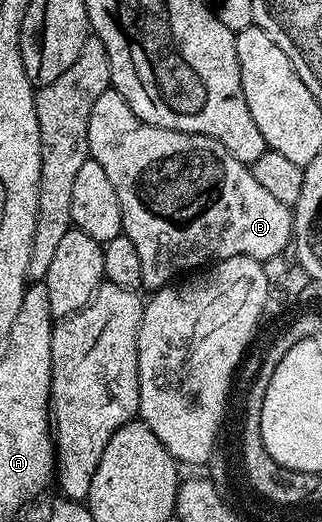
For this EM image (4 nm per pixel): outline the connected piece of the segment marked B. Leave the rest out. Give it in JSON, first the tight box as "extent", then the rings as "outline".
{"extent":[87,90,292,294],"outline":[[[107,90],[104,94],[100,94],[100,98],[96,98],[96,102],[92,106],[91,117],[88,118],[87,142],[90,147],[89,159],[100,162],[100,166],[104,166],[104,174],[108,174],[108,179],[112,181],[112,186],[116,189],[116,198],[120,198],[122,231],[128,238],[132,238],[132,243],[135,244],[136,250],[140,254],[142,288],[145,291],[148,290],[147,293],[153,294],[159,288],[173,285],[175,281],[182,278],[177,278],[177,276],[182,276],[185,272],[192,271],[193,268],[205,269],[219,260],[227,260],[233,256],[247,256],[253,260],[264,261],[273,256],[283,255],[287,251],[285,248],[288,248],[292,240],[291,205],[272,198],[272,194],[268,194],[268,190],[264,190],[264,186],[260,186],[260,182],[256,182],[256,178],[252,178],[249,167],[240,163],[236,158],[232,158],[232,154],[228,154],[228,150],[224,150],[224,146],[220,146],[220,142],[195,132],[177,132],[146,124],[136,114],[132,114],[126,99],[113,90]]]}

